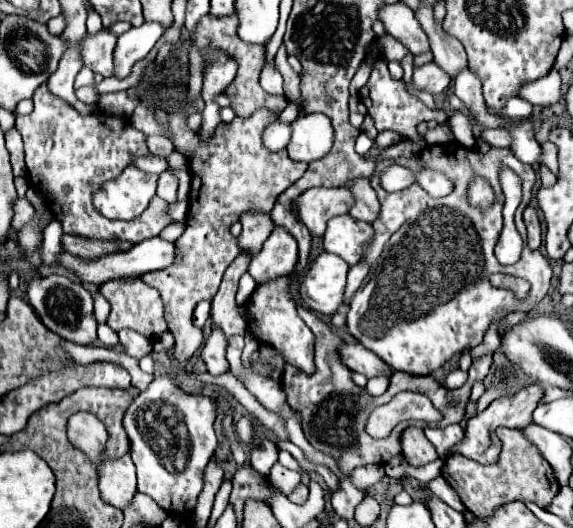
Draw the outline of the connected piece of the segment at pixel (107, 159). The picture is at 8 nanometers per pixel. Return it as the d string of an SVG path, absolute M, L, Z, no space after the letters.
M46 84L34 92L34 112L16 118L16 128L24 138L26 168L30 184L44 196L56 220L62 222L64 232L98 240L128 240L142 242L160 234L170 224L164 216L167 202L154 196L142 216L130 222L114 222L102 218L92 204L92 194L108 180L116 178L134 156L146 156L146 136L130 126L128 120L110 118L101 111L90 118L80 116L68 102L52 96Z

